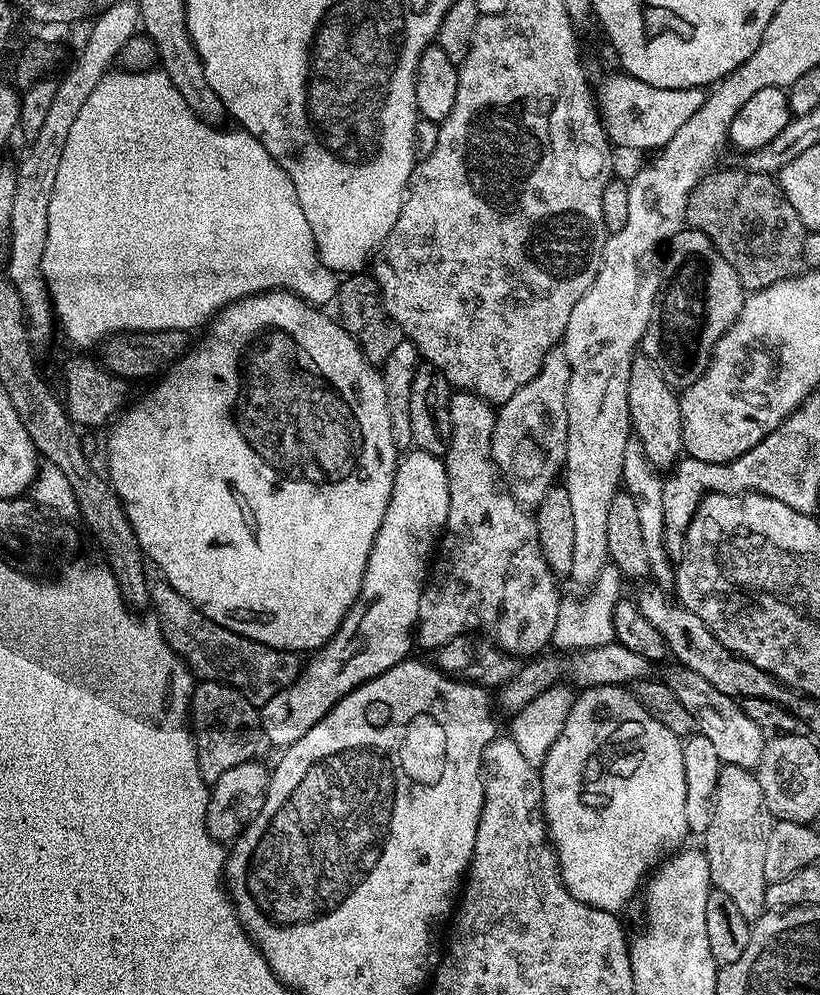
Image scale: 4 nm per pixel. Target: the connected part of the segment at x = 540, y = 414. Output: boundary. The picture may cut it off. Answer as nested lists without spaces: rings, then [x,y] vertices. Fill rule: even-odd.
[[[557,346],[546,356],[542,370],[514,394],[506,403],[499,405],[494,424],[492,439],[492,462],[505,488],[512,497],[525,506],[535,506],[546,498],[553,484],[564,470],[566,446],[568,445],[568,411],[566,410],[566,394],[570,386],[570,362],[566,358],[563,347]]]

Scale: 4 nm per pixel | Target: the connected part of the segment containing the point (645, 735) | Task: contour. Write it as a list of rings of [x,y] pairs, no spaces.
[[[616,684],[583,689],[573,699],[570,715],[566,717],[566,722],[562,726],[562,734],[558,734],[558,742],[554,742],[554,746],[550,746],[538,771],[544,810],[544,827],[548,830],[551,851],[554,856],[556,852],[556,860],[560,863],[561,877],[559,876],[559,879],[562,881],[564,889],[574,898],[578,898],[578,902],[589,904],[598,910],[619,913],[620,908],[626,907],[628,899],[635,894],[636,887],[638,887],[638,892],[649,873],[661,861],[673,855],[685,843],[685,841],[683,842],[684,835],[689,835],[690,829],[686,822],[686,776],[682,774],[681,737],[670,734],[670,730],[666,730],[666,726],[662,726],[662,722],[650,718],[650,714],[646,714],[646,710],[627,687]]]

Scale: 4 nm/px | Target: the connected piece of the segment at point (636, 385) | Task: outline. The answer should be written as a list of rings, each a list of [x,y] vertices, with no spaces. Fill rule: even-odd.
[[[638,354],[630,366],[628,409],[635,439],[642,442],[646,458],[658,470],[668,470],[681,459],[686,437],[682,434],[682,414],[677,389],[662,378],[662,370],[643,354]]]

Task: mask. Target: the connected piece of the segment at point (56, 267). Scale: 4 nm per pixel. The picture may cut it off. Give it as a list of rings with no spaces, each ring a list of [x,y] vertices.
[[[162,70],[151,72],[109,71],[94,94],[86,98],[70,138],[62,150],[62,162],[58,162],[58,178],[54,178],[54,194],[50,194],[50,222],[46,234],[46,254],[42,254],[44,280],[48,283],[48,294],[52,302],[58,324],[64,327],[68,340],[80,348],[92,348],[96,343],[107,341],[117,334],[155,334],[158,332],[187,332],[192,328],[203,329],[216,313],[226,305],[247,296],[257,296],[259,292],[283,290],[299,296],[305,304],[328,306],[336,298],[337,273],[331,272],[316,253],[316,243],[310,234],[310,222],[302,214],[298,194],[293,188],[286,170],[254,138],[243,130],[223,132],[220,126],[213,126],[198,118],[194,110],[178,94],[178,86]]]

